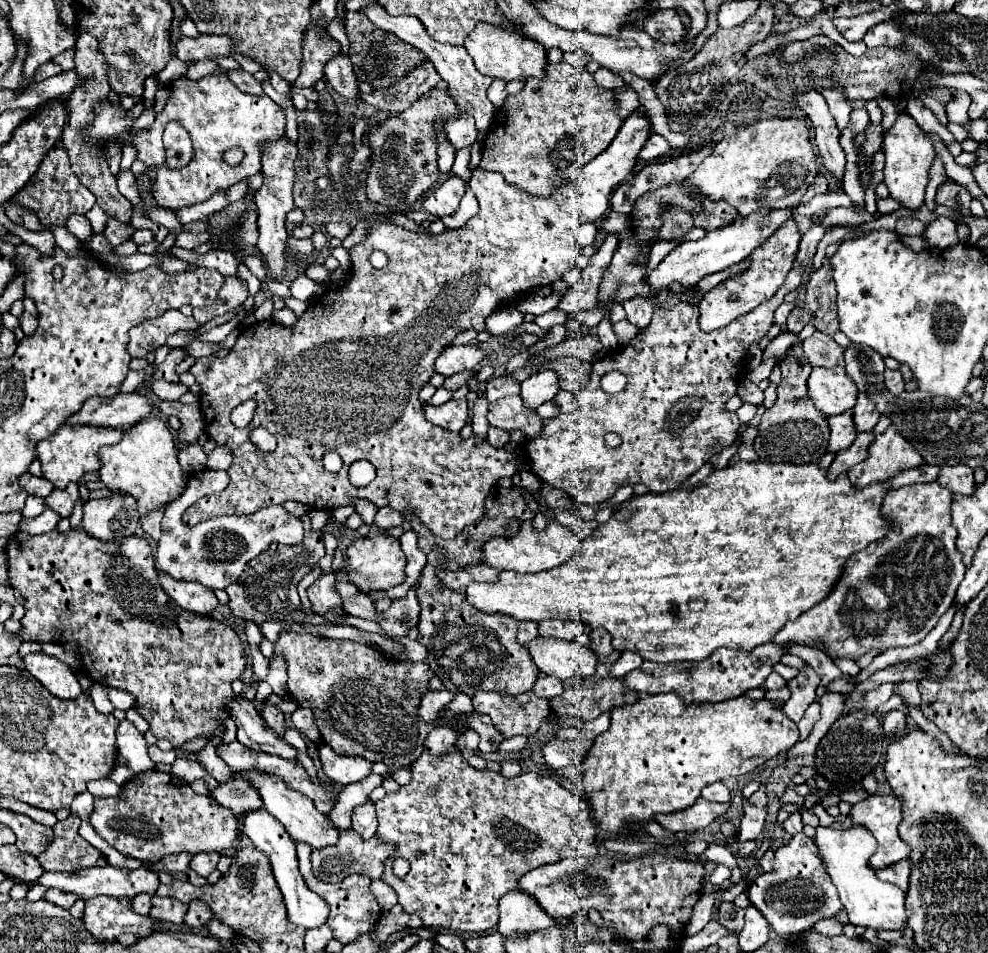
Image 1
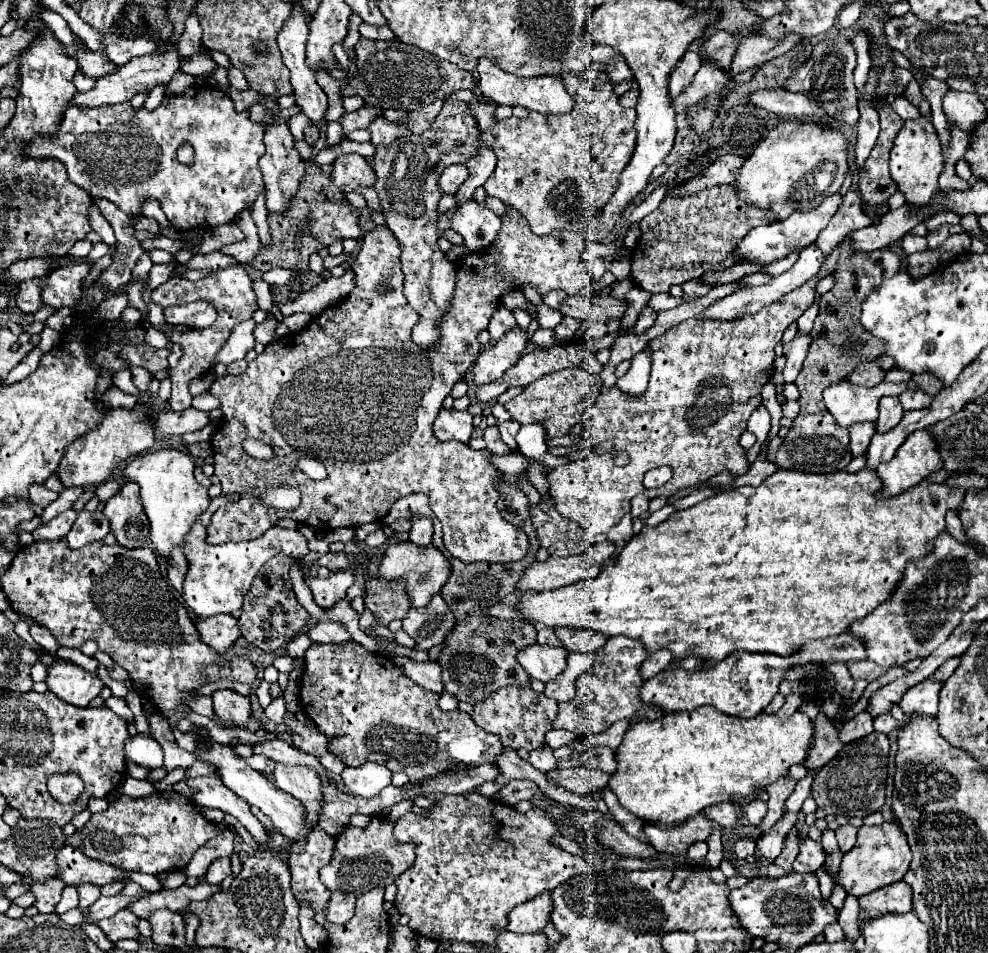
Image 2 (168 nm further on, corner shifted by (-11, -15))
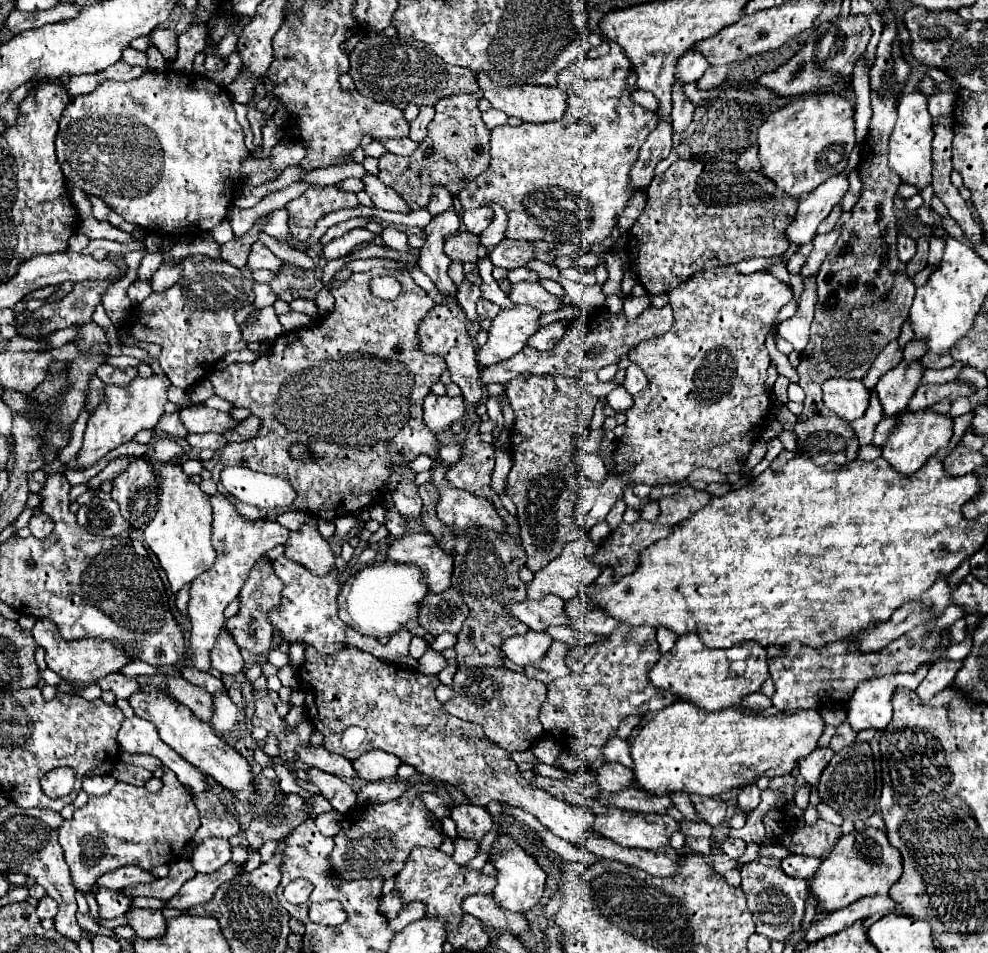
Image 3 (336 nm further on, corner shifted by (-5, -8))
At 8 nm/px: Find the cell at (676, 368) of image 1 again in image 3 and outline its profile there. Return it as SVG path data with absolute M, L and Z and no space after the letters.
M718 267L718 269L710 269L710 271L698 271L694 273L688 281L684 281L682 285L678 285L676 289L672 289L668 293L670 297L670 307L674 311L674 325L670 327L670 331L658 339L652 339L652 341L644 341L640 343L636 349L630 351L628 359L632 363L636 363L644 375L648 377L648 387L642 389L640 393L634 395L634 407L626 411L626 431L624 431L624 437L621 437L617 441L617 449L622 446L620 451L616 451L616 475L608 475L606 483L598 485L594 481L590 481L586 475L582 475L582 491L580 491L580 503L578 503L578 527L588 533L596 523L604 521L608 511L612 509L612 505L622 499L622 493L624 493L624 487L626 485L640 485L640 483L646 483L646 485L664 485L664 483L678 483L678 481L684 481L694 469L698 467L710 467L710 469L716 469L716 471L722 471L722 473L738 473L748 455L750 455L750 447L752 443L756 441L758 437L758 431L760 427L764 425L764 419L770 417L770 393L766 397L766 371L768 371L768 365L770 365L770 359L768 359L768 349L766 349L766 335L768 331L772 329L776 317L778 317L778 311L792 299L792 289L778 281L774 275L766 273L766 271L756 271L752 275L742 275L736 267Z

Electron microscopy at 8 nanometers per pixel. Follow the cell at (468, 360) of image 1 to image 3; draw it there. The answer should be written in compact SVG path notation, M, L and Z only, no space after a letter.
M530 305L502 309L492 321L486 345L478 351L480 365L494 365L516 355L526 345L526 339L538 331L540 315L542 313L530 309Z

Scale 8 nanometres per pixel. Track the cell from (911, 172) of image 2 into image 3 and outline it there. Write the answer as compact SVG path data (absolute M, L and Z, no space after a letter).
M920 91L904 93L898 101L898 121L890 135L890 169L900 175L902 183L910 183L918 189L924 189L932 183L932 117L928 113L926 95Z

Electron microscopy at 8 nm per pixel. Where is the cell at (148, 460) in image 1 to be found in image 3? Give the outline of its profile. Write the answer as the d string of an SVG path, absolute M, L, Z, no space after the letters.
M162 463L156 467L156 473L162 477L160 509L144 529L144 541L166 571L172 593L178 595L184 585L192 583L198 575L210 569L216 559L212 547L212 505L200 487L182 473L182 467L178 463Z

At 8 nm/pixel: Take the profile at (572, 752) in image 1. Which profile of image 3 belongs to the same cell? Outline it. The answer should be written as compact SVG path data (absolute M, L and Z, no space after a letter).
M614 737L612 741L608 741L608 743L602 747L602 753L604 753L606 761L622 763L624 767L630 767L630 765L632 765L632 761L630 761L630 745L628 745L626 739Z

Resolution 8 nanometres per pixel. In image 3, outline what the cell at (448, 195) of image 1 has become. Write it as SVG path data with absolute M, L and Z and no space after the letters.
M478 207L478 209L468 209L462 215L462 223L466 225L466 229L474 235L480 235L494 219L494 211L492 207Z

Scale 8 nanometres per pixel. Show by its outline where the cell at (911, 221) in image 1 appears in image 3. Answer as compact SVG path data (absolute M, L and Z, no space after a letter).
M898 235L898 259L902 263L908 263L916 253L916 243L914 239L906 237L906 235Z

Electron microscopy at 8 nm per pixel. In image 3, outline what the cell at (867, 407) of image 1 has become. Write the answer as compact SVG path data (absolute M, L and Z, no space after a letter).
M902 361L878 381L876 391L880 395L880 403L884 407L886 417L894 417L906 409L910 397L914 395L914 389L918 389L922 375L924 365L920 361Z

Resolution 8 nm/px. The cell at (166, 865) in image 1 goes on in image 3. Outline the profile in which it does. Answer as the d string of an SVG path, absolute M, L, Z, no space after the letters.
M212 791L198 793L198 795L194 795L194 803L196 803L198 811L200 811L200 821L202 821L202 827L194 835L196 843L200 843L206 837L230 839L232 835L238 835L240 823L222 805L222 801L218 799L218 795L214 795Z

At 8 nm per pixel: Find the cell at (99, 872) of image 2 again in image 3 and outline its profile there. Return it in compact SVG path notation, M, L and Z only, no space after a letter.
M124 867L124 869L116 869L114 873L108 873L104 877L100 877L100 887L110 887L110 889L126 889L126 887L134 887L140 883L152 883L156 881L156 877L150 871L138 869L138 867Z

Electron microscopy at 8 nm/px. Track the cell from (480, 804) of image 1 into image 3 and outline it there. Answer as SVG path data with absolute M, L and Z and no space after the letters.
M420 847L414 849L404 865L404 869L396 875L396 889L404 899L404 905L410 901L422 901L426 903L426 915L428 917L444 917L448 921L448 931L458 929L458 923L464 915L460 901L468 895L480 893L488 895L494 889L494 877L490 881L488 875L480 871L468 871L462 865L456 865L450 855L442 853L440 849Z

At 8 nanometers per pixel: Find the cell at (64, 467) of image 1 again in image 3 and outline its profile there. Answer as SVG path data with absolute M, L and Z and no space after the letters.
M152 375L148 379L136 377L130 385L106 385L104 401L94 409L88 419L88 427L84 433L84 445L78 453L78 463L82 467L90 467L100 461L108 451L120 447L122 443L132 441L132 437L142 429L152 429L158 419L164 415L164 405L168 403L168 387L170 381L166 375Z

